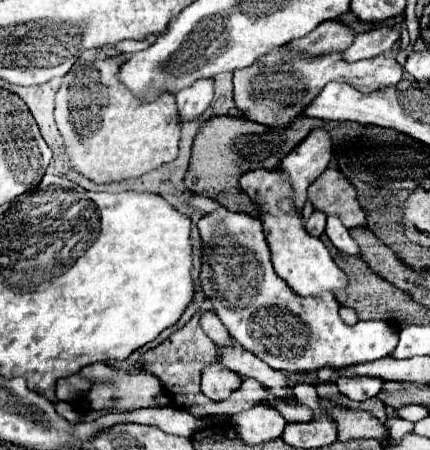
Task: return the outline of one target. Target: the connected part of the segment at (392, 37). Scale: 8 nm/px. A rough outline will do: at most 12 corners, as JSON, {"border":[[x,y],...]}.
{"border":[[388,27],[360,33],[342,51],[348,63],[388,51],[400,35]]}

